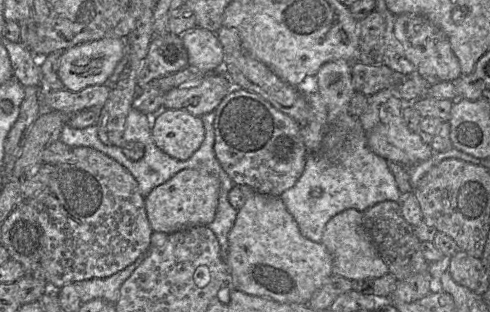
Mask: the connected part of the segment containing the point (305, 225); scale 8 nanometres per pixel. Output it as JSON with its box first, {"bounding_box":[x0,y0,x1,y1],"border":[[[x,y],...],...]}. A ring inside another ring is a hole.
{"bounding_box":[280,88,402,243],"border":[[[297,88],[309,104],[309,120],[307,124],[300,125],[309,154],[302,175],[294,186],[280,195],[280,198],[297,222],[301,234],[311,241],[320,243],[327,222],[336,214],[350,208],[363,213],[367,208],[385,200],[400,202],[402,194],[389,168],[388,160],[373,152],[368,146],[359,117],[354,117],[351,121],[351,131],[342,152],[332,158],[320,157],[321,141],[328,128],[327,107],[318,92],[307,93]],[[315,187],[322,190],[319,197],[311,195]]]}

